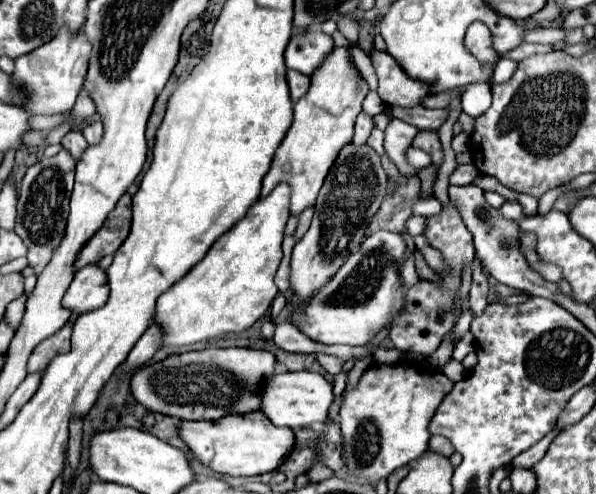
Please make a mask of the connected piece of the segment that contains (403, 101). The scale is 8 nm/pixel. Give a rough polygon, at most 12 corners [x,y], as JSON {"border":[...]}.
{"border":[[372,49],[384,105],[408,109],[432,95],[410,79],[390,53]]}

